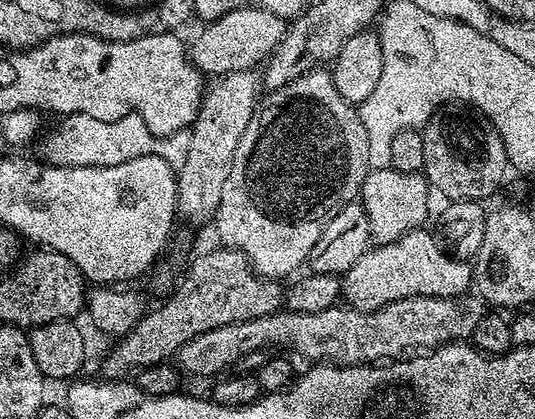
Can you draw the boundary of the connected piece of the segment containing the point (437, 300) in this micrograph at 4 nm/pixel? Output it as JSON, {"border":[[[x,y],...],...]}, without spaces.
{"border":[[[477,295],[408,297],[407,299],[399,299],[395,303],[387,303],[381,309],[376,309],[370,313],[364,313],[362,309],[342,307],[340,304],[314,313],[278,311],[271,315],[263,315],[259,319],[247,319],[243,323],[227,323],[223,327],[215,327],[215,331],[203,331],[203,335],[195,335],[195,339],[188,341],[177,352],[175,361],[186,374],[188,374],[187,372],[194,373],[197,377],[209,377],[208,379],[216,378],[218,375],[240,366],[242,359],[247,355],[270,351],[269,349],[275,349],[271,351],[294,349],[299,356],[310,357],[308,360],[313,363],[332,363],[335,365],[389,363],[400,358],[404,354],[401,353],[404,349],[428,351],[436,349],[438,345],[447,345],[451,341],[465,341],[472,338],[475,327],[479,324],[479,319],[483,319],[486,311],[486,306],[480,296]]]}

